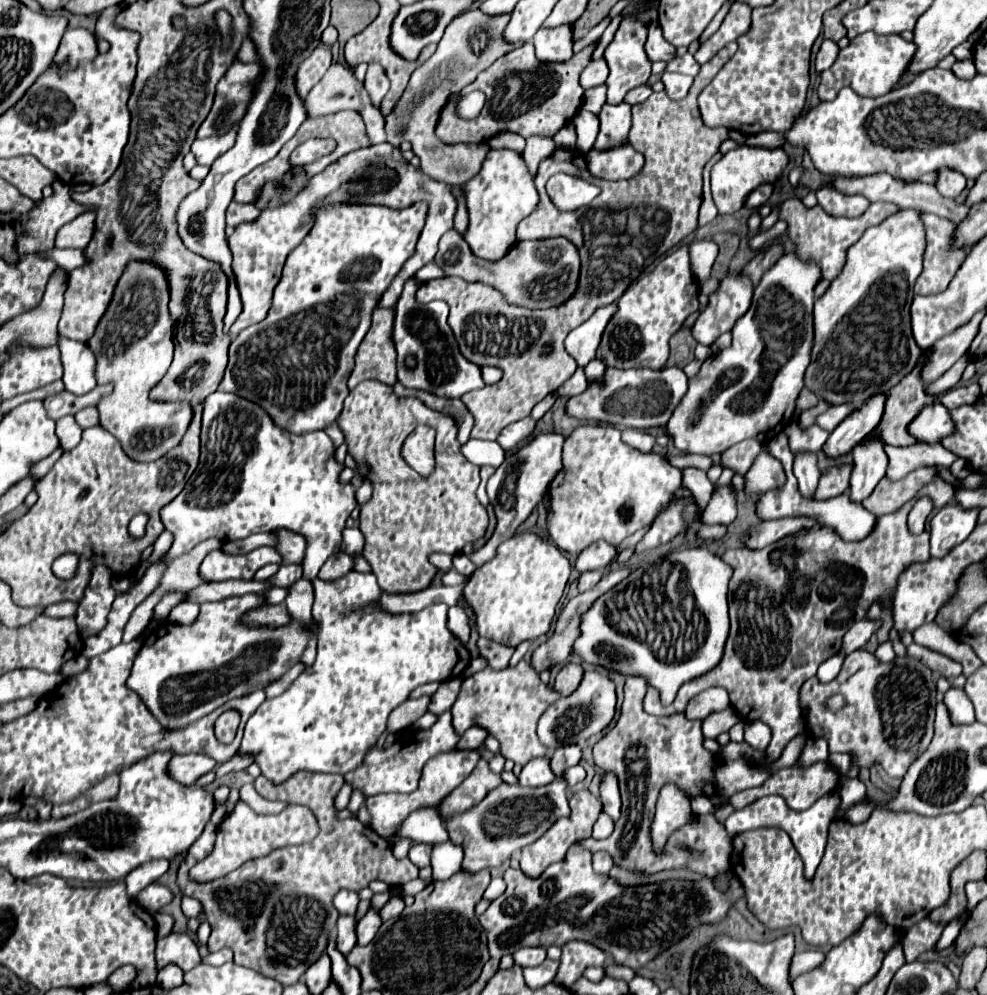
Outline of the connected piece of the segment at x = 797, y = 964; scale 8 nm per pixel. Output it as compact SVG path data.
M804 951L804 953L796 953L794 961L792 961L792 969L790 975L798 977L810 969L814 969L816 965L820 965L820 961L826 959L824 951Z

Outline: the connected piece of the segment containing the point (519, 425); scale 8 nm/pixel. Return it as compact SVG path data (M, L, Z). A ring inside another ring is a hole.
M526 417L522 421L516 421L512 425L508 425L500 437L498 437L498 443L504 447L504 449L514 449L520 441L524 441L532 431L536 429L536 421L532 417Z

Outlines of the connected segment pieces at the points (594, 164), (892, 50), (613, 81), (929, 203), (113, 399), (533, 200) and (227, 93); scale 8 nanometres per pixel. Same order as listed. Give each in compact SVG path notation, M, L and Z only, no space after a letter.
M624 143L624 147L614 147L612 151L592 149L586 155L586 159L588 159L590 173L594 177L608 179L608 181L630 179L644 165L642 153L638 153L630 143Z
M872 31L854 37L848 47L838 53L834 65L820 75L818 97L820 101L832 101L842 87L852 87L860 97L880 97L896 89L916 53L916 45L904 41L900 35L876 35Z
M624 19L614 35L614 41L608 45L604 59L608 63L609 75L607 86L607 103L618 104L624 100L626 93L638 85L642 85L644 81L648 81L650 77L650 59L644 51L644 37L642 37L642 25L634 19Z
M878 173L878 175L868 175L868 177L856 177L856 179L836 179L834 181L834 189L842 191L842 193L864 193L868 199L872 201L890 201L894 205L898 205L900 209L918 209L922 213L934 213L940 215L944 219L950 219L954 223L960 223L966 215L968 215L968 205L960 205L954 199L946 199L942 197L936 187L926 185L926 183L902 183L894 177L890 177L888 173Z
M128 263L124 269L124 275L120 275L116 283L116 291L110 299L110 305L106 313L102 315L94 335L86 341L86 345L96 355L96 383L98 385L110 385L112 391L104 395L96 409L98 409L98 423L100 427L108 429L126 451L128 457L136 461L156 461L164 457L170 449L180 445L190 421L192 421L192 407L186 401L152 401L148 397L148 391L162 379L162 375L168 371L172 363L174 353L174 321L168 311L168 279L164 275L164 269L156 263Z
M490 149L480 173L462 185L462 195L466 199L470 217L462 237L470 245L472 253L486 261L496 261L506 251L510 251L518 223L528 217L538 203L534 177L530 175L522 153L512 149Z
M238 59L232 61L216 85L212 111L198 129L200 139L226 133L230 125L240 123L252 99L252 83L256 83L256 75L260 75L260 63L242 63Z

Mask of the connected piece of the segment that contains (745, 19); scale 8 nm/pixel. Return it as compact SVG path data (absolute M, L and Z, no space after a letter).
M734 1L732 7L730 7L730 11L728 11L728 15L726 15L726 19L722 21L720 29L698 47L698 51L694 53L694 59L702 65L714 53L718 53L726 43L736 41L740 35L744 35L750 29L750 23L752 23L750 21L750 13L752 13L750 5Z

